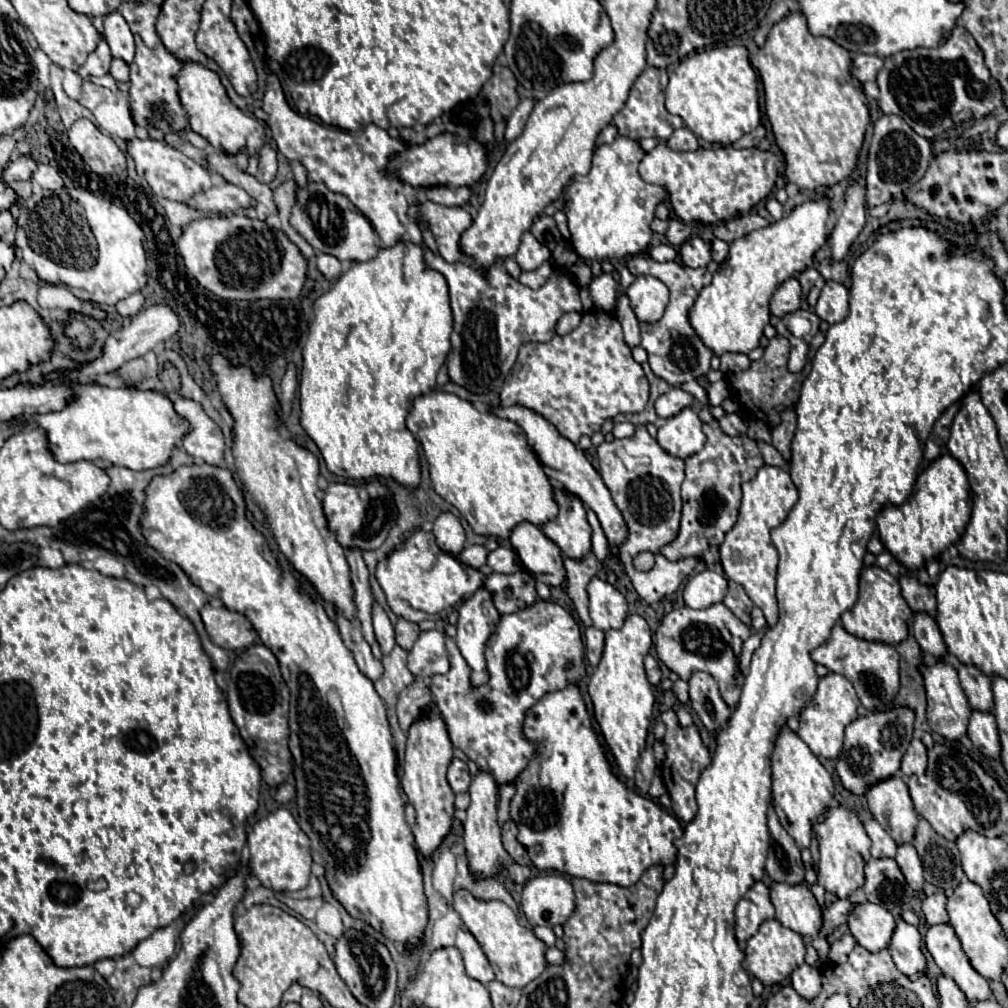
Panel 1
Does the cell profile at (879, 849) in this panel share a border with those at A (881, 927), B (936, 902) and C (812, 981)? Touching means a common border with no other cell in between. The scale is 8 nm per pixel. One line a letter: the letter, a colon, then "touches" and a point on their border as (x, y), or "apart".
A: apart
B: apart
C: apart

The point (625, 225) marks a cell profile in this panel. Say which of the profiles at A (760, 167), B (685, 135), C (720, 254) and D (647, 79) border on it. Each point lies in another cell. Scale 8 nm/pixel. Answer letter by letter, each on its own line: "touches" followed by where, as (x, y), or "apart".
A: touches (651, 182)
B: apart
C: apart
D: touches (628, 136)

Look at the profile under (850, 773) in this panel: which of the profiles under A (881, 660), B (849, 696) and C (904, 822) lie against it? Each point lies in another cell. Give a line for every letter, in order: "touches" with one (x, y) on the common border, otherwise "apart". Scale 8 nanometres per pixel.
A: touches (879, 709)
B: touches (843, 736)
C: touches (879, 780)

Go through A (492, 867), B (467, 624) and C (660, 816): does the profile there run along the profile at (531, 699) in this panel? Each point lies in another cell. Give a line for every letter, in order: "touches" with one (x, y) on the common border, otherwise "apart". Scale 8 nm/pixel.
A: touches (492, 773)
B: touches (483, 654)
C: touches (523, 721)

